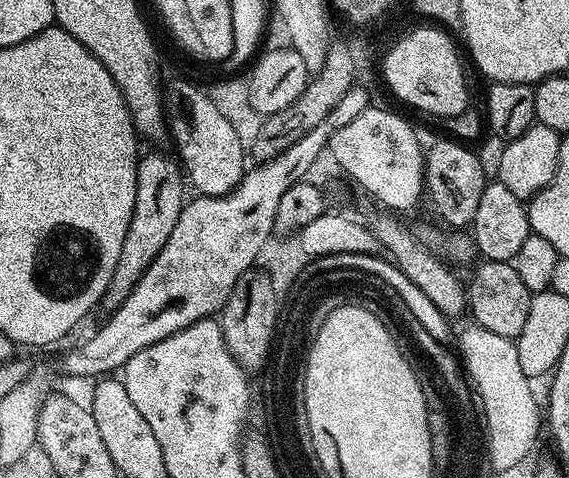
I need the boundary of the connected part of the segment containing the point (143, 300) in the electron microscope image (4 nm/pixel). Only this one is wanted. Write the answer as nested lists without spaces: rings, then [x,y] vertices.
[[[353,84],[350,90],[341,96],[336,108],[333,108],[316,128],[310,129],[296,144],[268,157],[267,162],[263,164],[255,167],[252,165],[238,186],[227,195],[198,195],[193,197],[192,202],[191,199],[184,201],[181,216],[177,216],[177,225],[173,227],[169,240],[165,240],[165,248],[157,252],[153,264],[149,264],[141,280],[137,280],[127,299],[115,310],[110,311],[108,318],[111,319],[88,342],[72,348],[71,355],[63,362],[64,372],[71,378],[91,378],[90,380],[114,375],[122,371],[123,365],[133,360],[133,356],[137,356],[141,348],[155,346],[161,340],[197,324],[201,319],[210,318],[222,311],[233,285],[237,284],[237,280],[245,271],[256,265],[255,260],[260,249],[274,235],[276,210],[281,202],[281,196],[293,183],[302,181],[308,175],[306,173],[314,166],[322,152],[324,154],[328,149],[333,135],[370,105],[368,92],[359,85]]]

